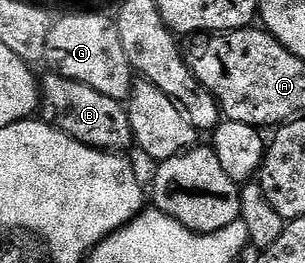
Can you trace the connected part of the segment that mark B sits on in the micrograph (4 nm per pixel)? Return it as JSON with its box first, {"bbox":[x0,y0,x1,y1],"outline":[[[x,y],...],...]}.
{"bbox":[41,73,133,153],"outline":[[[58,73],[50,74],[41,79],[41,115],[46,122],[99,151],[127,153],[132,150],[133,125],[129,125],[129,113],[120,100],[105,97],[105,93],[97,93],[97,89],[81,85],[81,81],[67,79]]]}

